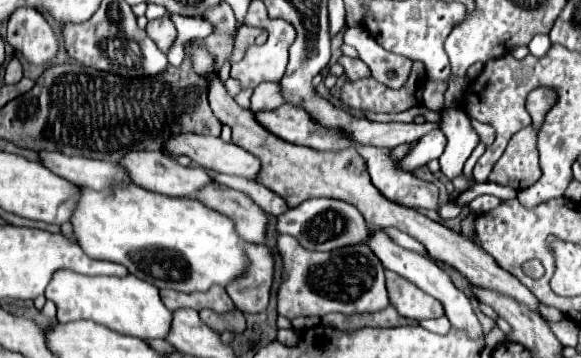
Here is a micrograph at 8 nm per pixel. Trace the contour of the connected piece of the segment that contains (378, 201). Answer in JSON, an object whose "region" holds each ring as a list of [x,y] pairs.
{"region":[[[213,75],[211,83],[209,83],[209,103],[211,103],[215,117],[233,129],[233,143],[261,159],[263,169],[261,169],[261,175],[257,177],[257,181],[263,183],[267,189],[275,191],[277,195],[281,195],[289,207],[297,207],[299,203],[303,203],[305,199],[311,199],[311,197],[333,197],[333,199],[353,203],[365,215],[365,219],[369,219],[369,223],[373,223],[373,229],[397,227],[397,229],[409,233],[411,237],[415,237],[417,241],[421,241],[425,245],[425,249],[429,251],[431,257],[453,265],[471,285],[497,291],[499,295],[507,295],[507,297],[515,299],[517,303],[525,305],[527,309],[539,313],[539,299],[525,285],[521,285],[513,275],[509,275],[505,269],[497,267],[497,263],[493,263],[493,257],[485,255],[473,241],[469,241],[461,233],[421,215],[415,209],[409,209],[409,207],[403,207],[403,205],[397,205],[397,203],[385,199],[373,187],[369,173],[365,171],[365,165],[361,163],[361,157],[357,155],[357,151],[335,151],[335,153],[313,151],[309,147],[293,145],[293,143],[279,139],[277,135],[269,133],[265,127],[261,127],[261,123],[257,123],[257,119],[251,111],[241,109],[233,101],[233,97],[229,97],[225,85],[219,81],[217,75]]]}

